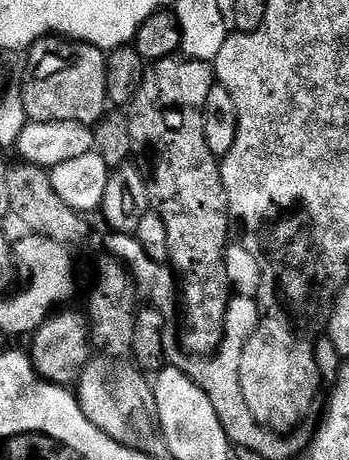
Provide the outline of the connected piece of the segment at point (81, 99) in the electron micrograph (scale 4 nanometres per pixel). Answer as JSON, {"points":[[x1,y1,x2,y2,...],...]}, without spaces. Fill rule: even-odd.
{"points":[[56,34,45,36,28,49,29,65,25,68,25,85,19,88,25,107,25,115,32,123,39,122,79,122,96,125,107,112,109,95,107,94,106,53,93,44,84,44,82,40,62,38]]}

